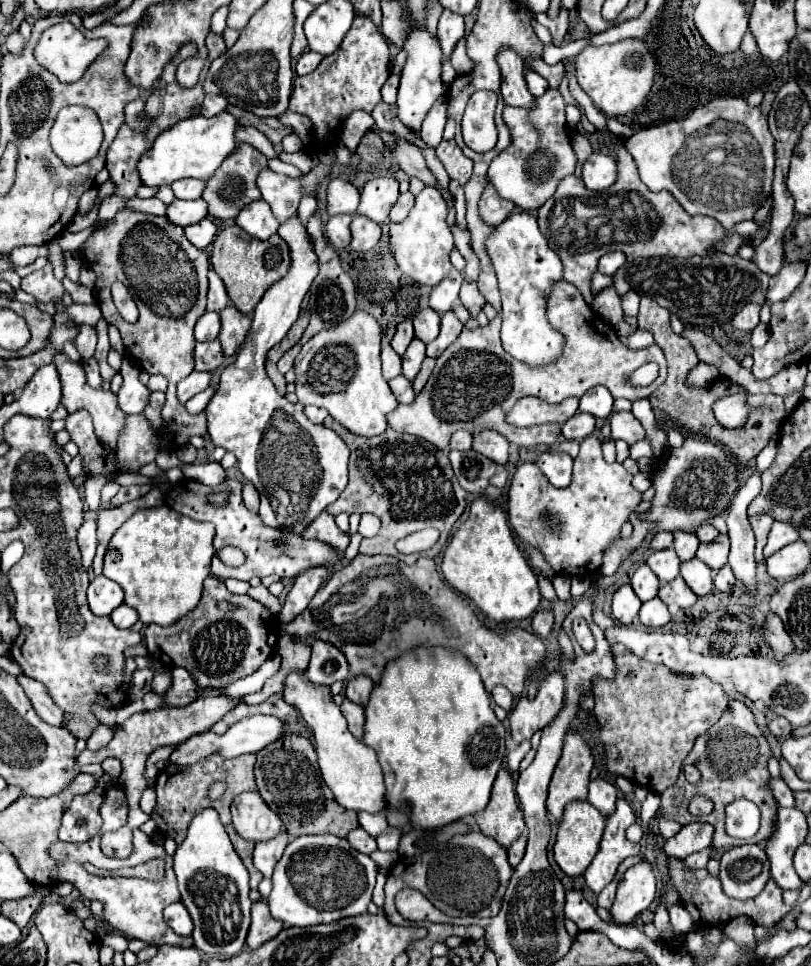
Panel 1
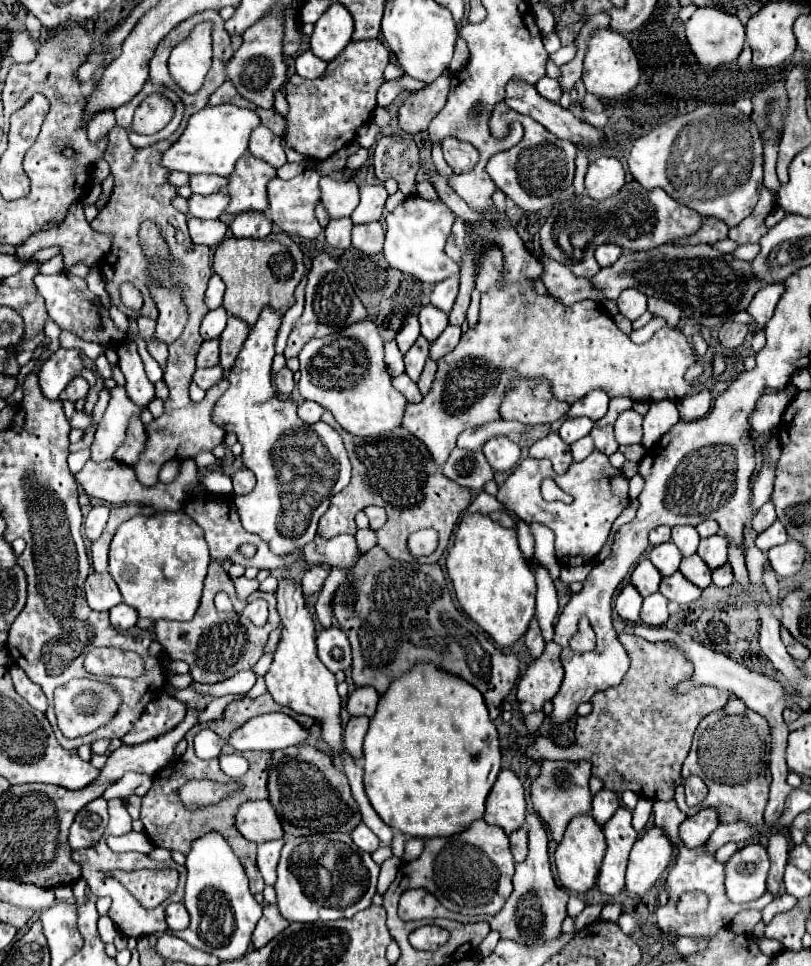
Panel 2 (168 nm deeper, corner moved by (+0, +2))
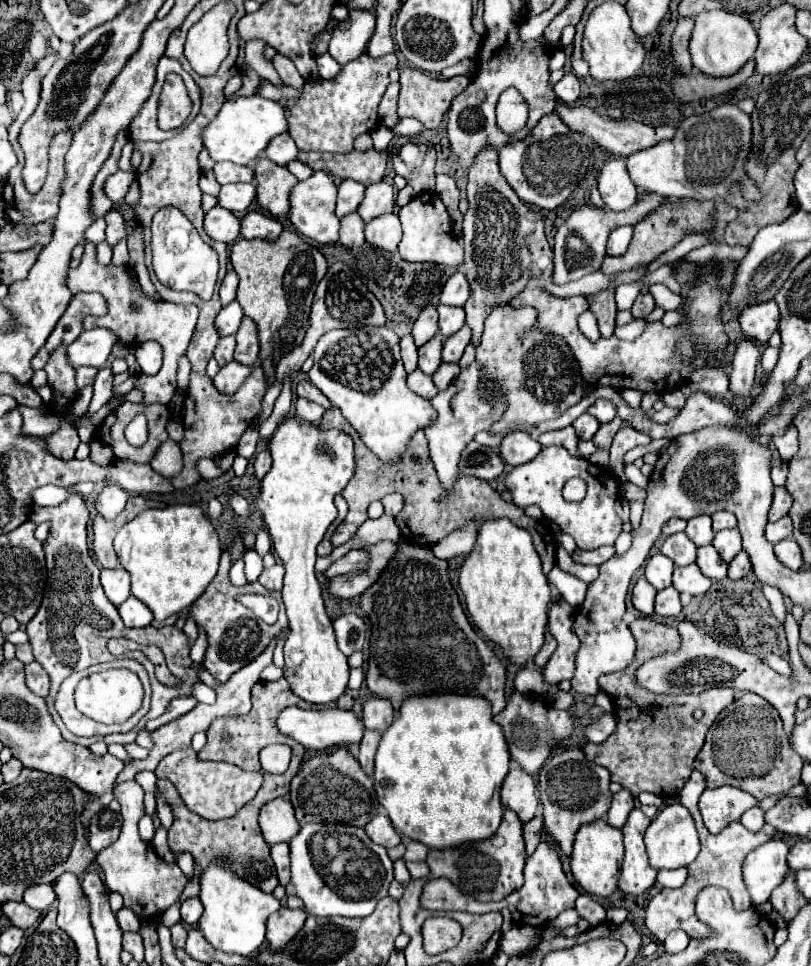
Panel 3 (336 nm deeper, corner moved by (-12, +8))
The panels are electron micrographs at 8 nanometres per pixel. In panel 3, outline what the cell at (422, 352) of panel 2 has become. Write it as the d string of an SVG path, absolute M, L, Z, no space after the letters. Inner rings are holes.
M437 333L431 341L419 347L419 369L427 375L433 375L437 367L441 365L441 347L443 347L443 337Z

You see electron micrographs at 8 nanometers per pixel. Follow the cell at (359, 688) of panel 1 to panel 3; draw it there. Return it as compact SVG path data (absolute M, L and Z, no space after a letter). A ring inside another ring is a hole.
M371 695L365 703L363 703L363 725L367 729L375 729L375 731L383 731L391 725L395 717L395 709L391 705L389 699Z

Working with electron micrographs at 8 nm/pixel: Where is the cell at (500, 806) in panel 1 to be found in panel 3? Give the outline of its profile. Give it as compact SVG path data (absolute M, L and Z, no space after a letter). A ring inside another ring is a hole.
M519 765L513 767L515 769L511 769L503 781L501 803L505 809L515 811L523 823L527 823L539 811L539 797L531 775L525 773Z

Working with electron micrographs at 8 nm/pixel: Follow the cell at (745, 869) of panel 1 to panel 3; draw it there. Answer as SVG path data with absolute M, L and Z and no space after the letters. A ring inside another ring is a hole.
M773 837L745 857L743 881L751 895L753 905L767 903L771 891L783 883L789 871L787 853L789 853L787 843L779 837Z

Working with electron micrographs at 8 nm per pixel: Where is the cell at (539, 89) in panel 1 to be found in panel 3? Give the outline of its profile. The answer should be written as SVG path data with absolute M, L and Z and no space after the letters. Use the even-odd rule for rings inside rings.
M567 73L557 85L555 95L559 101L567 101L567 105L573 105L579 99L579 79L575 73Z

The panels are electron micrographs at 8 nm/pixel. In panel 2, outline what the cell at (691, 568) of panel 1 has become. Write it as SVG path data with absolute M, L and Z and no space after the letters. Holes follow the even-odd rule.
M691 555L691 557L685 557L681 561L681 567L679 571L691 581L695 583L697 587L705 589L711 585L711 569L707 567L707 563L699 557L699 555Z

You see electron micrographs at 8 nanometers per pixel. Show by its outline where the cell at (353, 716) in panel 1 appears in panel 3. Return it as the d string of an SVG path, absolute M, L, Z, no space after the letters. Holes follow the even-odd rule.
M371 729L363 731L363 739L361 739L361 745L359 745L357 761L361 763L361 767L363 767L363 771L367 775L373 773L373 759L375 759L375 751L377 751L379 739L381 739L379 731L371 731Z

